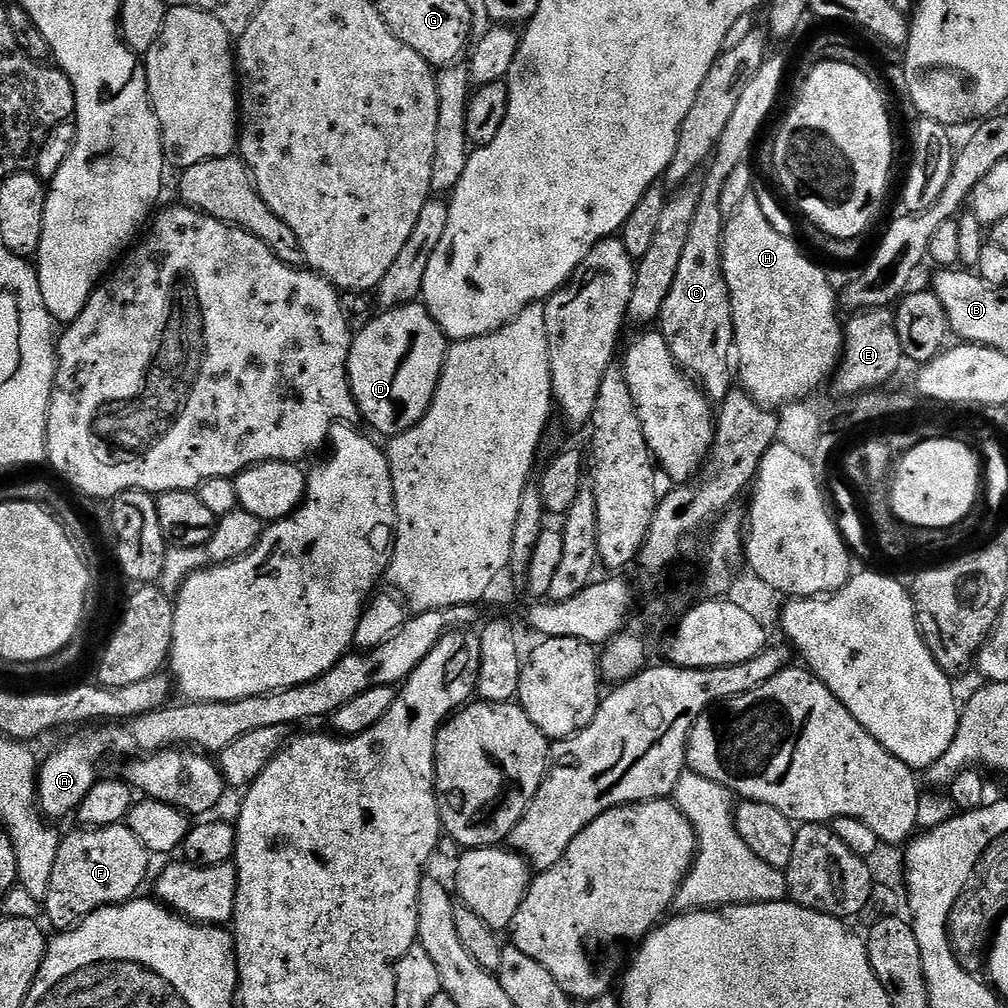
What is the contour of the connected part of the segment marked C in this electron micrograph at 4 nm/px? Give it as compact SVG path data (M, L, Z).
M772 54L765 59L758 74L750 78L746 90L742 90L734 115L730 122L726 122L726 130L722 130L722 138L710 157L706 168L708 177L702 180L698 210L694 213L694 222L690 222L690 234L686 237L686 247L682 249L682 259L678 261L678 274L674 277L674 286L670 286L670 294L666 294L666 302L662 302L658 331L666 338L666 346L670 346L670 354L677 364L703 388L705 396L712 402L724 400L734 387L733 373L732 376L728 373L728 356L730 360L736 335L722 262L726 223L726 214L720 205L722 186L726 186L734 169L749 159L752 143L760 127L767 122L783 84L784 60Z

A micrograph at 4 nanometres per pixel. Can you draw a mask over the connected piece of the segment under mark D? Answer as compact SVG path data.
M420 302L399 304L396 308L381 311L373 315L362 331L353 335L352 349L348 355L348 381L356 411L362 420L364 416L365 422L373 428L373 433L381 432L384 438L391 438L410 430L410 426L422 419L434 398L449 347L448 337Z

